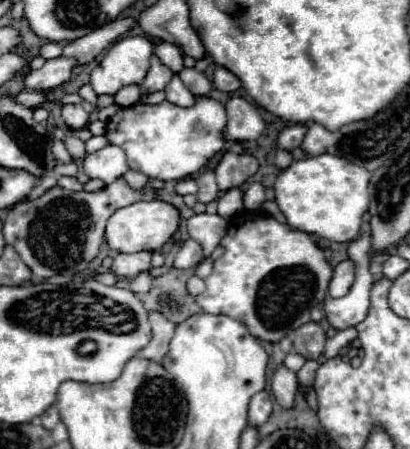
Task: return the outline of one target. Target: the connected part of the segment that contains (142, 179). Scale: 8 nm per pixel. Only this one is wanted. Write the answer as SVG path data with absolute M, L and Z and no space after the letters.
M129 170L123 178L127 180L127 184L129 184L131 188L137 188L137 190L143 188L143 186L147 184L147 180L149 180L145 174L141 174L141 172L137 172L137 170Z

